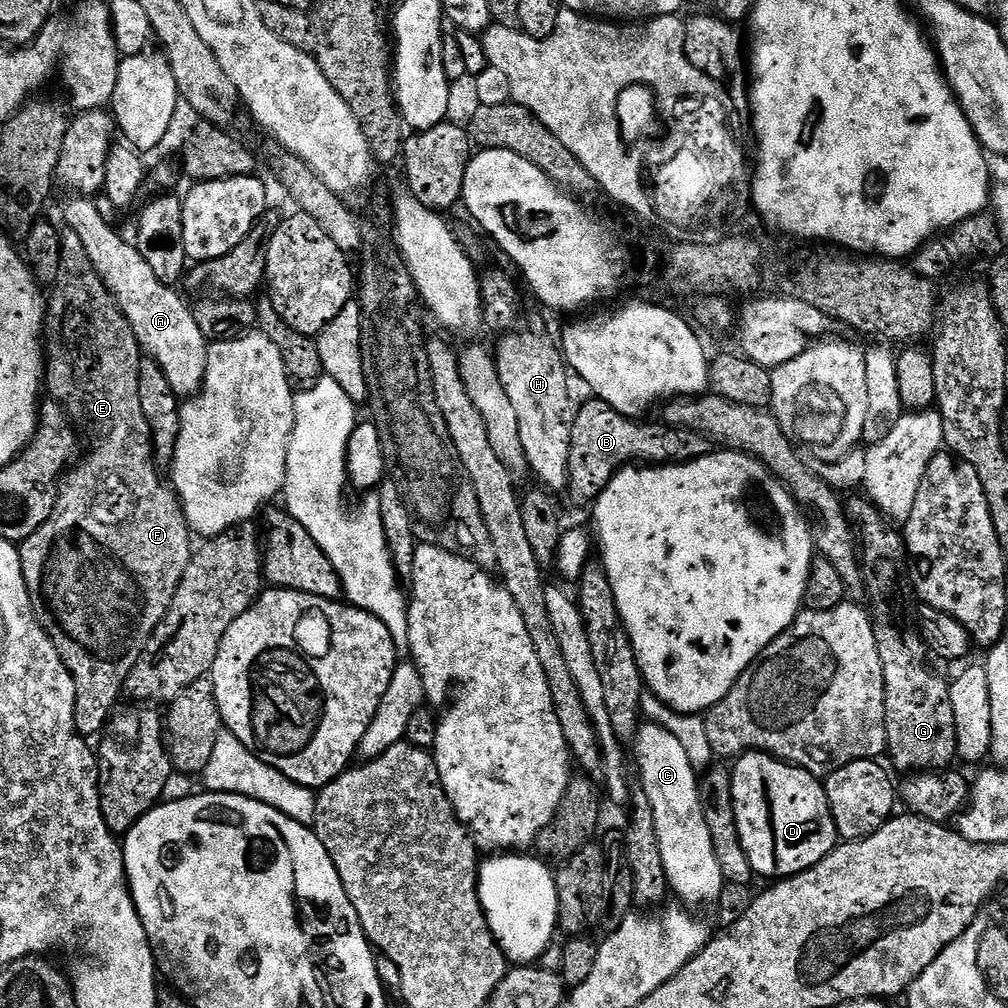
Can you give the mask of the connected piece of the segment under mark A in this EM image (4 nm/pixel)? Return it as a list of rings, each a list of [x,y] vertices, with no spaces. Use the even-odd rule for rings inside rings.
[[[72,200],[64,208],[64,220],[74,234],[78,234],[82,246],[86,246],[86,258],[94,266],[94,270],[102,278],[102,282],[116,300],[120,312],[130,322],[136,340],[139,342],[143,355],[152,357],[161,368],[167,382],[178,398],[190,398],[197,394],[204,380],[207,366],[209,341],[198,330],[198,322],[194,318],[190,304],[187,304],[172,288],[167,288],[165,282],[146,262],[135,243],[123,240],[114,229],[108,225],[108,220],[96,209],[92,200]]]

